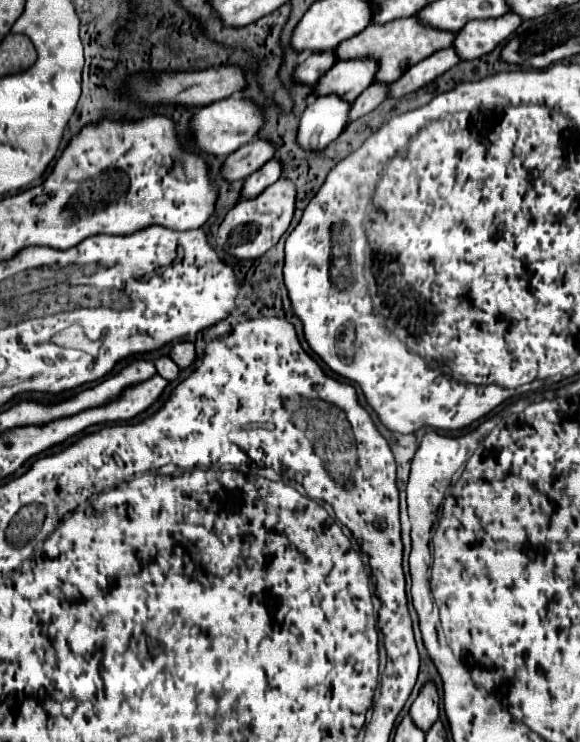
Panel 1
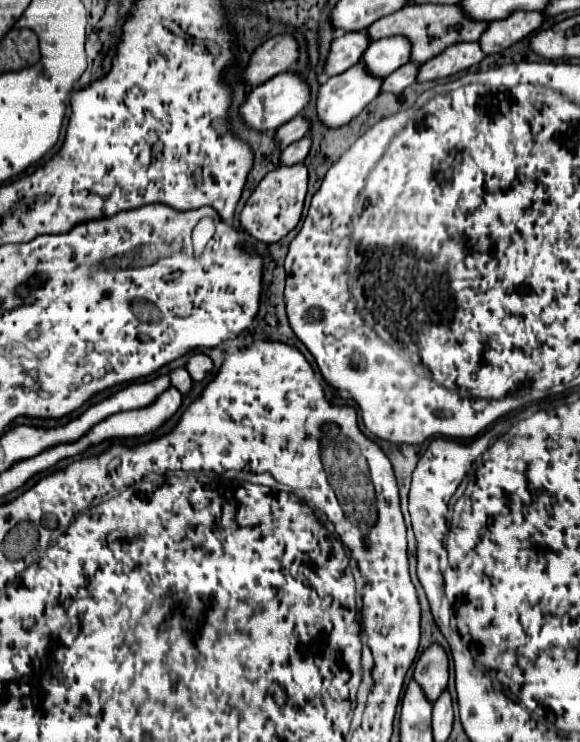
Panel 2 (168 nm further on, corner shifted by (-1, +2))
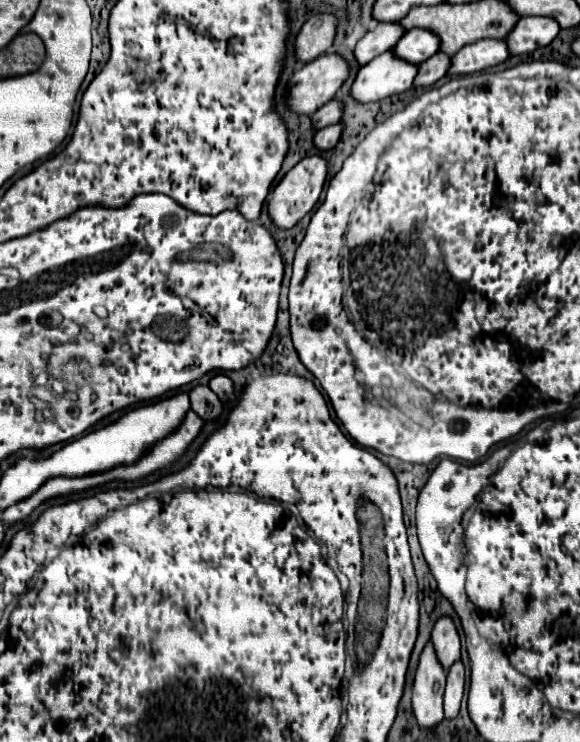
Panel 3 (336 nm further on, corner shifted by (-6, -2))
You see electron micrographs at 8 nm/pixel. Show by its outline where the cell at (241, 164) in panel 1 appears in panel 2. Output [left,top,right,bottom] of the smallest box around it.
[277,115,311,147]

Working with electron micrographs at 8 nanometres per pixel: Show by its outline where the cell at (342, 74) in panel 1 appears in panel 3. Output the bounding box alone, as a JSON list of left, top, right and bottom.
[392,31,436,65]

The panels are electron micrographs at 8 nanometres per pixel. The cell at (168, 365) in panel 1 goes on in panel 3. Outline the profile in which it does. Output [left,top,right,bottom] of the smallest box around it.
[190,385,224,419]

